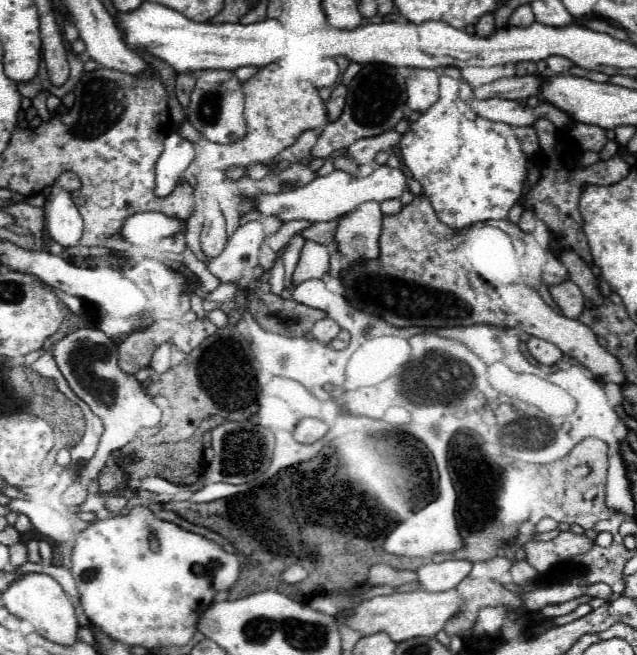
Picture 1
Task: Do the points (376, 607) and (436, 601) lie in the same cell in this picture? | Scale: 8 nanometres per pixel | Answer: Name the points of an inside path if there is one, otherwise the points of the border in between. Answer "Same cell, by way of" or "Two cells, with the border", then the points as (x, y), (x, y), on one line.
Same cell, by way of (406, 604)

